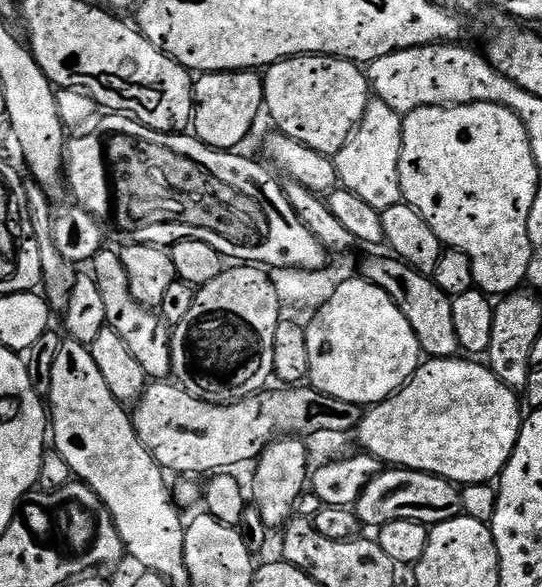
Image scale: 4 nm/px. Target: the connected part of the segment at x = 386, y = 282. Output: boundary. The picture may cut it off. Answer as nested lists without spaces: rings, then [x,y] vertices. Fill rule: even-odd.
[[[384,253],[376,259],[367,259],[363,263],[362,278],[373,285],[385,289],[391,300],[405,313],[405,321],[413,325],[413,333],[417,333],[420,352],[432,359],[450,359],[460,354],[461,348],[457,341],[457,329],[453,329],[452,296],[446,295],[434,278],[415,271],[408,263]]]

